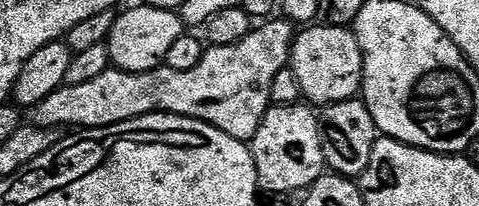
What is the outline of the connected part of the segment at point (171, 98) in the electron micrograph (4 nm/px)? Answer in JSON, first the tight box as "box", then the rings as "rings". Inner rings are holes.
{"box":[32,17,296,141],"rings":[[[282,17],[263,22],[259,27],[262,28],[259,31],[258,28],[251,30],[250,35],[236,45],[203,50],[200,65],[196,65],[196,69],[188,69],[188,73],[180,73],[165,65],[156,68],[155,71],[144,73],[111,69],[100,73],[100,77],[95,77],[93,81],[88,81],[84,85],[63,85],[60,89],[56,89],[56,93],[44,97],[44,101],[40,101],[40,105],[32,109],[33,126],[51,129],[111,127],[114,123],[123,123],[141,115],[165,113],[199,119],[228,133],[228,137],[249,141],[256,133],[267,107],[271,106],[270,86],[276,73],[287,70],[290,62],[290,47],[294,44],[296,34],[295,24]]]}

